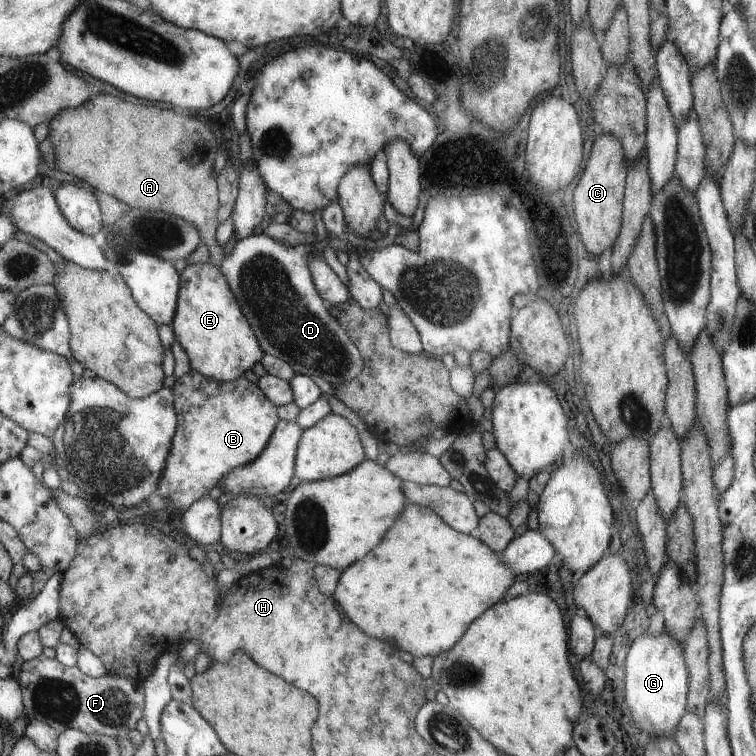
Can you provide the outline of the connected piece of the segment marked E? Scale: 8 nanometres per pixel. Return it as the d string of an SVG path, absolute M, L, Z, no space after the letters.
M210 262L188 264L181 272L180 294L176 300L175 314L173 314L172 334L188 356L190 368L200 372L203 376L215 379L216 382L232 381L244 374L262 358L263 348L257 340L256 333L241 312L224 273Z

